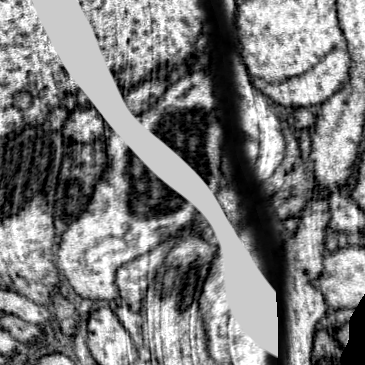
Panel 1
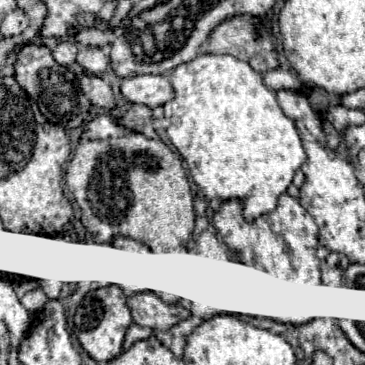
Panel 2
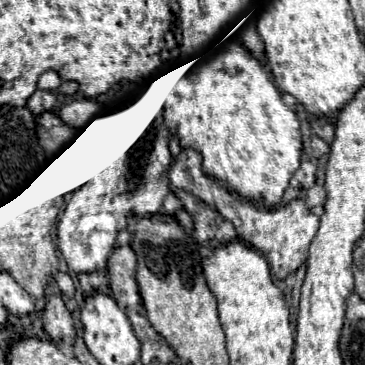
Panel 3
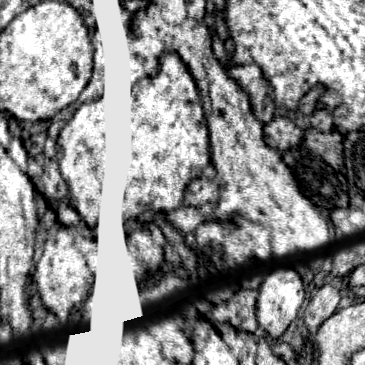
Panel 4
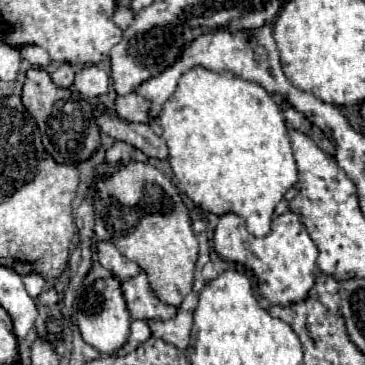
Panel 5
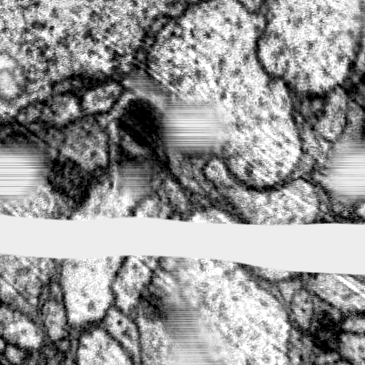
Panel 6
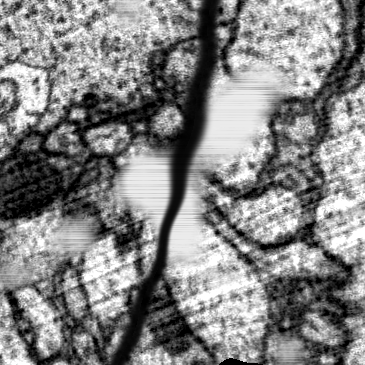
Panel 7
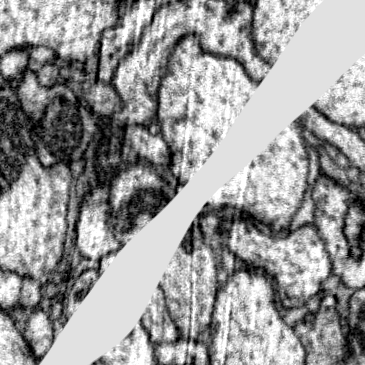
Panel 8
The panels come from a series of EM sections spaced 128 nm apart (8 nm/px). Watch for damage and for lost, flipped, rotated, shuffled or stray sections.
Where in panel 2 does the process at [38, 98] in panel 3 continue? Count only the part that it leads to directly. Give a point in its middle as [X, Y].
[66, 54]

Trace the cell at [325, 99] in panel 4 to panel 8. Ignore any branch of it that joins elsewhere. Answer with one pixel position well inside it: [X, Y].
[14, 62]

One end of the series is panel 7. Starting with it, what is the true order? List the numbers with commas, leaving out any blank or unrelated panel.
7, 6, 1, 3, 4, 8, 5, 2

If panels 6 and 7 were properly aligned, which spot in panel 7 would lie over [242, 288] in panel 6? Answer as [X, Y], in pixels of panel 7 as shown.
[229, 265]

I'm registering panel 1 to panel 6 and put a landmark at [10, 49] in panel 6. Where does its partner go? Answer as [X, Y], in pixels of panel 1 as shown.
[21, 66]

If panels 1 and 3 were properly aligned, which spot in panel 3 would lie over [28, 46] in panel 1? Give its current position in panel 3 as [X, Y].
[11, 39]

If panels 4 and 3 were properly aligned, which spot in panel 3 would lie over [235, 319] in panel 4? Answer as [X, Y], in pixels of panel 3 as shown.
[165, 350]

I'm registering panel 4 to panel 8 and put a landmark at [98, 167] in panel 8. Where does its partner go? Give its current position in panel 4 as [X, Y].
[286, 199]

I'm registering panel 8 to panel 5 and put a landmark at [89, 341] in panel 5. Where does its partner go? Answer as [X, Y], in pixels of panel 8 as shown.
[111, 363]

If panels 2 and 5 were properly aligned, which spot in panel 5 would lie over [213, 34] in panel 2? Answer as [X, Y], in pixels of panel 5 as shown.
[210, 55]

